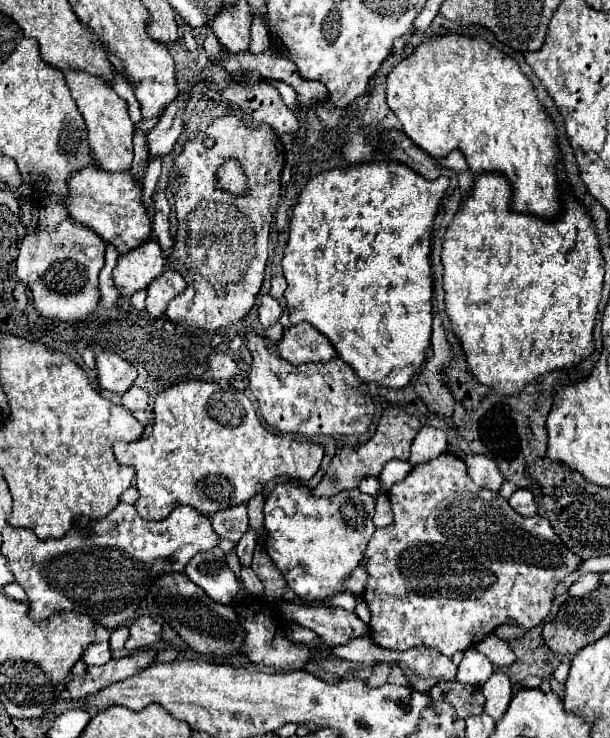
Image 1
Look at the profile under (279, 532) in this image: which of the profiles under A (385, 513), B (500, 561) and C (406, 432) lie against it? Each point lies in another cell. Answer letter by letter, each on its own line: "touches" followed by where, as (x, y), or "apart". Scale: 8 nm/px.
A: touches (374, 514)
B: touches (368, 544)
C: touches (333, 494)

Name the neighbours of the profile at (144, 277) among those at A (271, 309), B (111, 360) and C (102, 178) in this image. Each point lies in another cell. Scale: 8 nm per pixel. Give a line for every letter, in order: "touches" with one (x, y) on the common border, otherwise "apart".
A: apart
B: apart
C: touches (137, 246)

